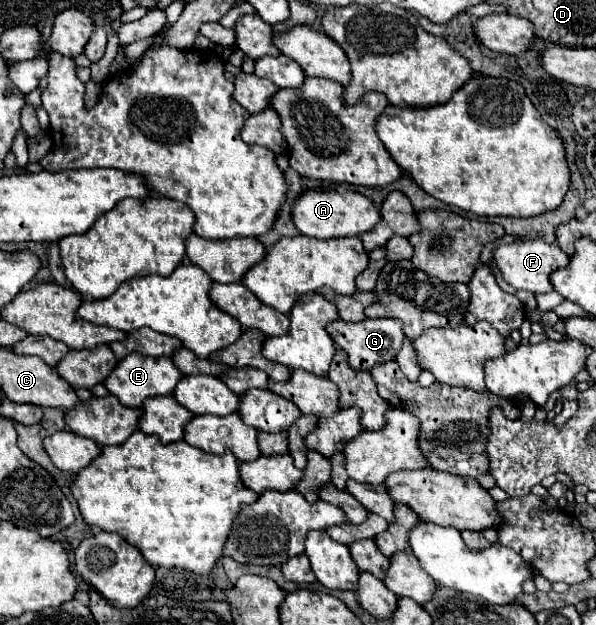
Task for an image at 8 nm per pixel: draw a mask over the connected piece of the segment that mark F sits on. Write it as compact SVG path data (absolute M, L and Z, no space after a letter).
M519 240L511 244L501 244L495 248L493 258L497 262L497 268L503 272L503 278L517 290L527 290L533 294L547 294L553 292L551 274L557 268L563 268L569 262L569 256L557 248L557 244L547 244L543 240Z

